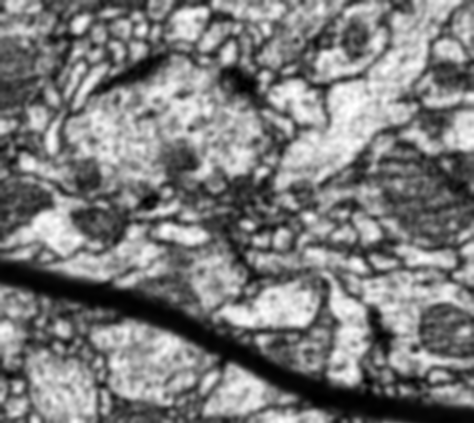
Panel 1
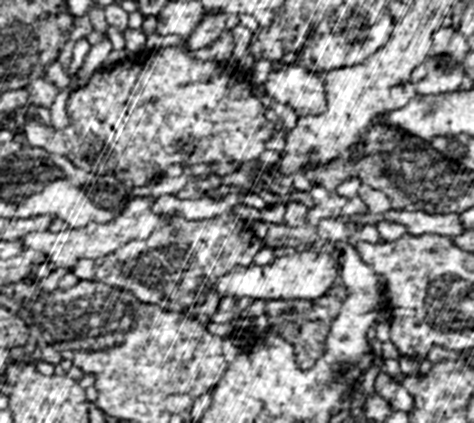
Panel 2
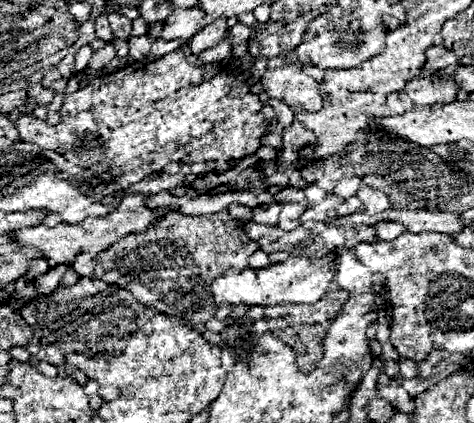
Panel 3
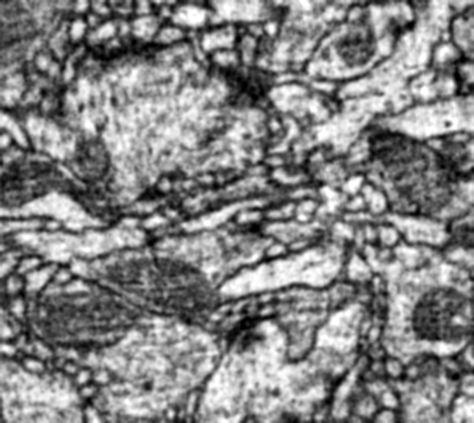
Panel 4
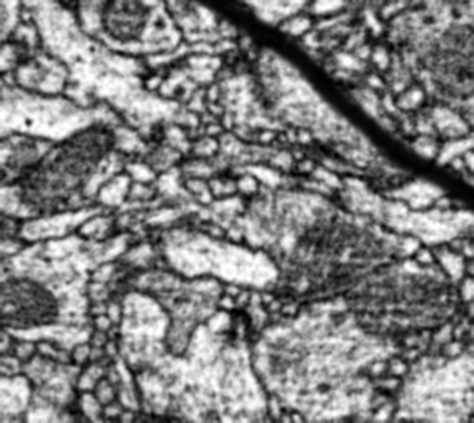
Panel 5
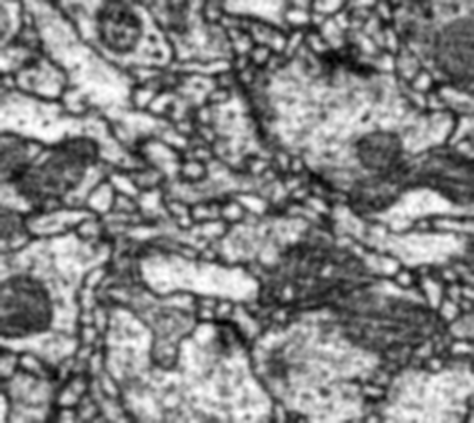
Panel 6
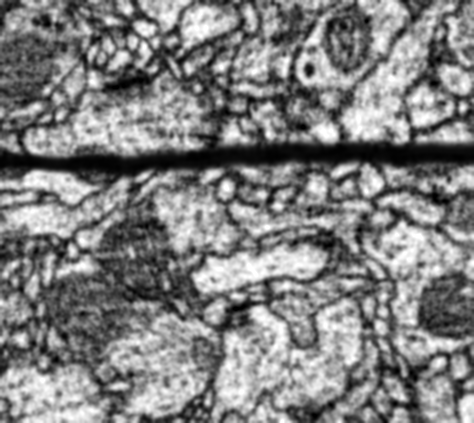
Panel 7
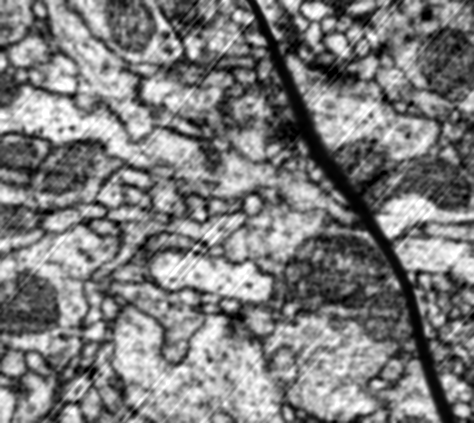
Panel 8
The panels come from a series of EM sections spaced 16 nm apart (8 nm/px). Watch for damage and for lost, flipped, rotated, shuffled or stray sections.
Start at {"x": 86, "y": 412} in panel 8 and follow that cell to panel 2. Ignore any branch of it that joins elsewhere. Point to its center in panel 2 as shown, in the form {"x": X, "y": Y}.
{"x": 377, "y": 409}

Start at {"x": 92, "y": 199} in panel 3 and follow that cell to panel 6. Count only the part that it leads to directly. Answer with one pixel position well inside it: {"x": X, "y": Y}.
{"x": 439, "y": 183}

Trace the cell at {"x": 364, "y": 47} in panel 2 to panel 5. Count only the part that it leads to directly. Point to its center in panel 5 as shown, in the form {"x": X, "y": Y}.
{"x": 125, "y": 19}

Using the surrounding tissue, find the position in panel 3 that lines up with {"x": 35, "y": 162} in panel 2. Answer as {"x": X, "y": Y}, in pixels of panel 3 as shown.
{"x": 27, "y": 156}

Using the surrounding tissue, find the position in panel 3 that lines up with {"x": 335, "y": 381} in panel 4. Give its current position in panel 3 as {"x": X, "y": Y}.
{"x": 353, "y": 388}

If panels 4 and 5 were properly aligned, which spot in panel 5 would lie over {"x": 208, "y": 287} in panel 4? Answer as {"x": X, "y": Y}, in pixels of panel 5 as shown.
{"x": 286, "y": 269}

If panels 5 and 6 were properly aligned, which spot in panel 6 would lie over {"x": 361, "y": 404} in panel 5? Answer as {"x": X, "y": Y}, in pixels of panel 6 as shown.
{"x": 355, "y": 411}

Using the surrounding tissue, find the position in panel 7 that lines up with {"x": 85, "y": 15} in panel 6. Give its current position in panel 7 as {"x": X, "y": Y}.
{"x": 380, "y": 28}

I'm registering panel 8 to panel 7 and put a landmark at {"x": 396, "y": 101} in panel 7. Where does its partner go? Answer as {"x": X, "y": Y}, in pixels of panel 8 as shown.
{"x": 87, "y": 71}

